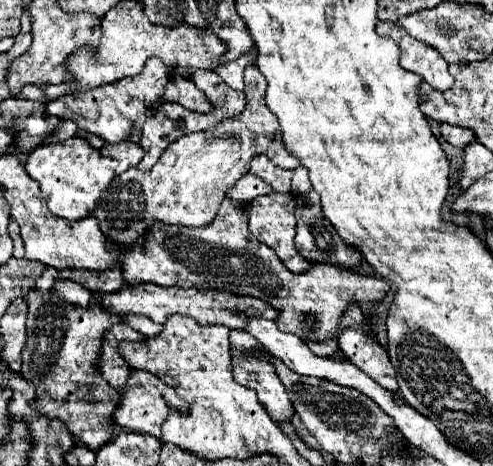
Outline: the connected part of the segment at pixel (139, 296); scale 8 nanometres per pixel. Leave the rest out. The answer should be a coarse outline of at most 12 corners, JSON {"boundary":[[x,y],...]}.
{"boundary":[[153,283],[103,297],[117,315],[245,331],[247,319],[275,321],[265,301],[197,287]]}

